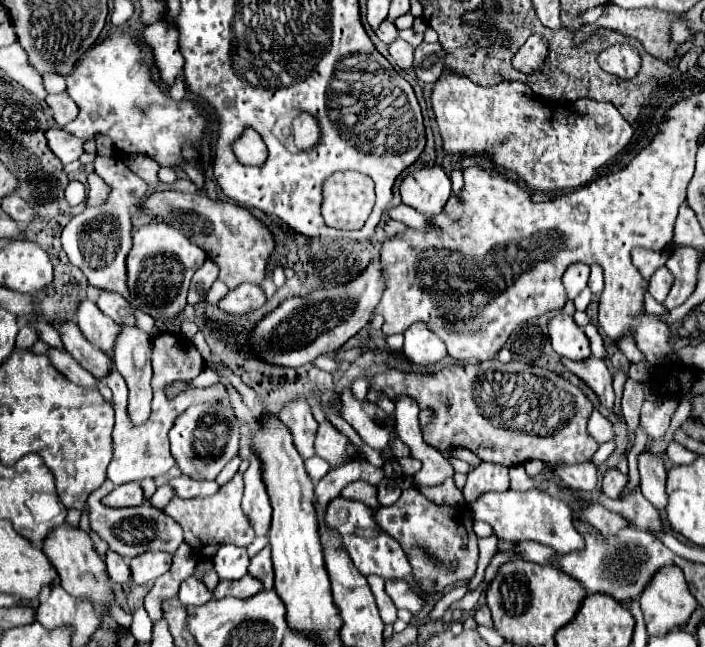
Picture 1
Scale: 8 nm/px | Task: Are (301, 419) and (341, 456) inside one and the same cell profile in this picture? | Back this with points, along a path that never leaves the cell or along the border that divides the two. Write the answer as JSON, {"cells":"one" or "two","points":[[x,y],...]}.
{"cells":"two","points":[[316,455],[314,443],[316,440],[318,424]]}

